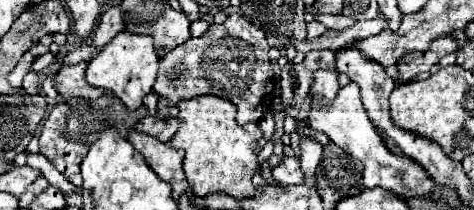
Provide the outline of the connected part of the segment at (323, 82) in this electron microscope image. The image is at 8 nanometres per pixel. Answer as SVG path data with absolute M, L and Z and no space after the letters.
M319 70L315 72L315 80L311 86L311 98L315 96L323 96L325 100L333 100L339 92L339 84L337 84L337 72L335 70Z

